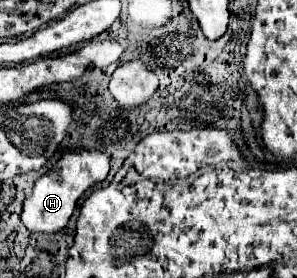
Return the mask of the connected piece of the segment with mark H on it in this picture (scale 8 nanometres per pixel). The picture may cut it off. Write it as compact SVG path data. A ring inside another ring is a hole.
M74 150L74 152L66 152L54 170L50 170L48 174L40 176L34 184L32 190L32 198L24 200L24 210L22 210L22 224L30 230L30 232L42 232L42 234L54 234L66 228L70 216L74 214L76 202L78 198L92 188L94 184L102 182L108 176L110 164L108 164L108 156L104 152L98 150Z

